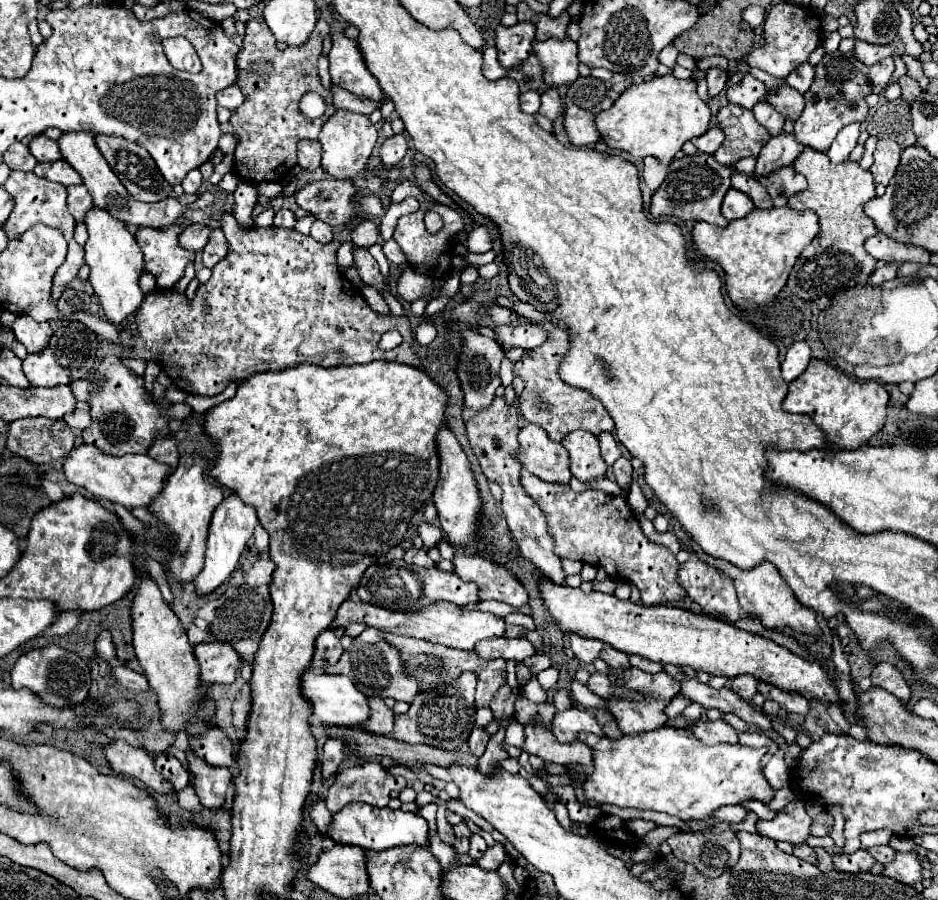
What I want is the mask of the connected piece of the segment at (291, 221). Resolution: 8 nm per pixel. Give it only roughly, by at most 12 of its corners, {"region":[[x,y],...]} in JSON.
{"region":[[291,210],[275,212],[275,226],[293,228],[297,218]]}

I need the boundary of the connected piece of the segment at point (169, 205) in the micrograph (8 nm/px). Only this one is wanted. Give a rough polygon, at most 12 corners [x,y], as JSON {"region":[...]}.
{"region":[[65,132],[63,160],[93,202],[125,224],[165,228],[185,206],[133,200],[91,132]]}

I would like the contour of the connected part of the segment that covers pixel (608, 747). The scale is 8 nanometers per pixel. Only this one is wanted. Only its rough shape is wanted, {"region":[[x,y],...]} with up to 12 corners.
{"region":[[581,732],[599,804],[705,820],[773,800],[767,748]]}

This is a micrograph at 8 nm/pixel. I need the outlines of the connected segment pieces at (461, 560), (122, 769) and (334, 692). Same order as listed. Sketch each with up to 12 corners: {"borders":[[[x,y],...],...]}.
{"borders":[[[483,554],[455,556],[453,572],[479,588],[479,600],[519,608],[527,590]],[[111,740],[103,750],[115,774],[163,794],[173,786],[145,748]],[[307,668],[301,694],[325,726],[359,726],[367,698],[347,676]]]}

